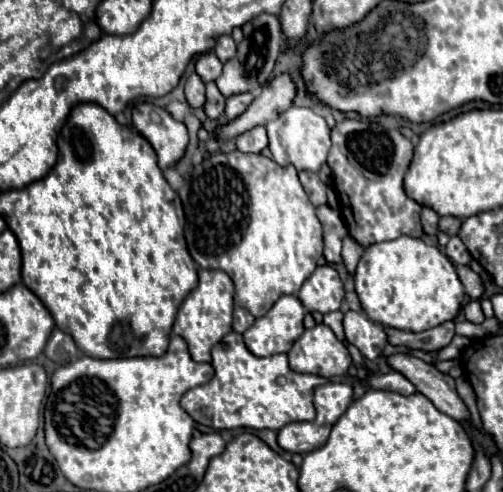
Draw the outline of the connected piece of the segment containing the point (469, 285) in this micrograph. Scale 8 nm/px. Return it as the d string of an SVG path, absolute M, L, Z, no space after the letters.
M457 266L457 274L459 274L461 284L465 286L465 292L473 300L479 300L479 296L483 294L483 282L481 282L481 278L469 266Z

